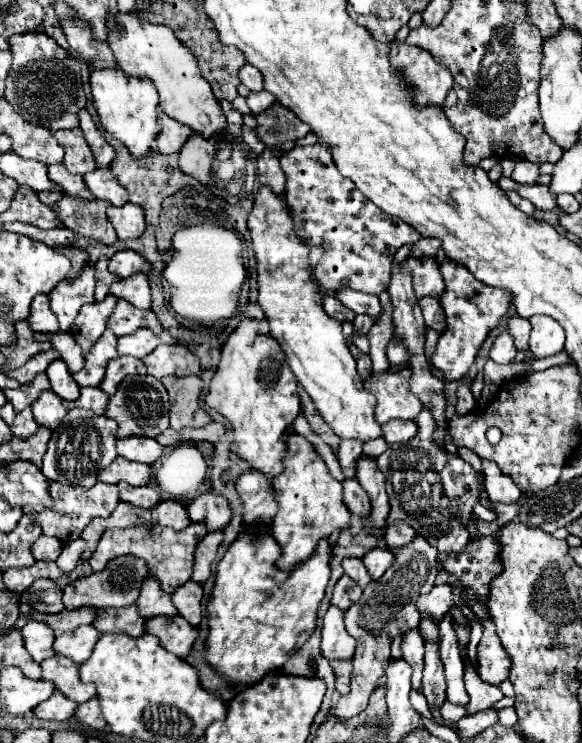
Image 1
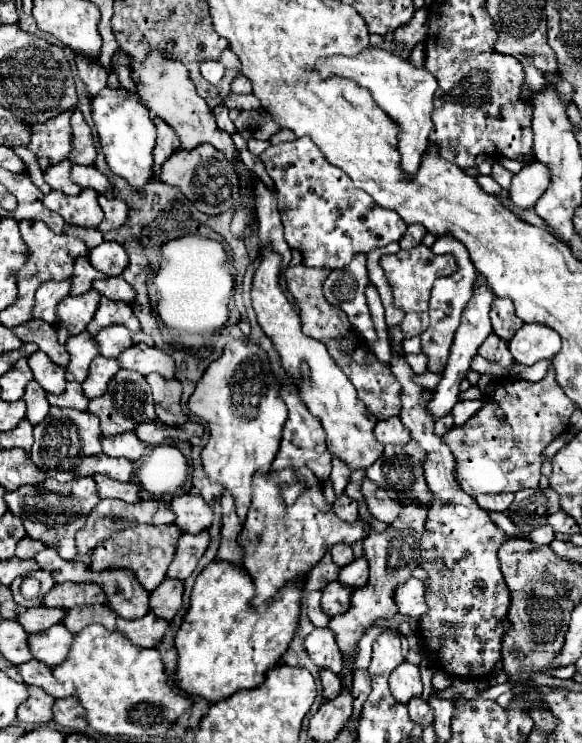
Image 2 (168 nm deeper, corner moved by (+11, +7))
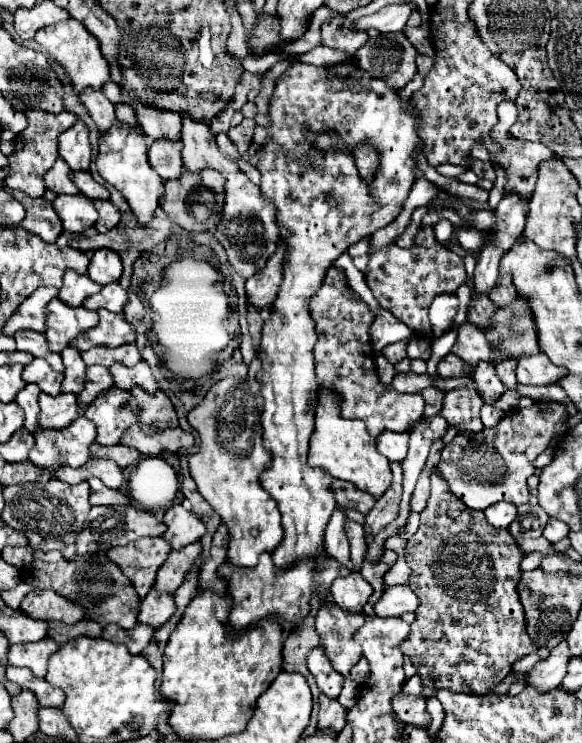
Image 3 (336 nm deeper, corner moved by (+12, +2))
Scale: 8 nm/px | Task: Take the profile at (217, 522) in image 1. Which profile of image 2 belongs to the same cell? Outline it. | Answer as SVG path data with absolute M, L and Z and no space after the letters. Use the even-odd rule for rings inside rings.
M179 495L171 501L175 513L175 525L183 533L201 533L213 521L213 511L201 495Z

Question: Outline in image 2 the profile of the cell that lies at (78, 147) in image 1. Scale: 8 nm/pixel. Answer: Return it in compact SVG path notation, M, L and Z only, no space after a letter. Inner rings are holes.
M63 111L45 123L31 125L31 141L27 147L35 153L41 171L69 157L71 151L69 119L71 111Z

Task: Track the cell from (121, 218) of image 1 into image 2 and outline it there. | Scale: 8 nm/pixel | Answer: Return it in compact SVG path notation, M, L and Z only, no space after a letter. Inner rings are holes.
M99 197L99 205L105 213L103 221L99 223L99 231L111 231L111 229L117 229L119 225L125 223L125 217L129 213L125 201L119 201L119 199L107 199L107 197Z

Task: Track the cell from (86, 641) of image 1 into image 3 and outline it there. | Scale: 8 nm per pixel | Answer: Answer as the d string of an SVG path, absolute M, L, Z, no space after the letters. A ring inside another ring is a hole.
M42 638L40 642L32 642L32 644L12 644L8 652L8 662L10 666L30 668L32 674L36 674L38 678L44 678L48 658L58 648L60 644L54 642L52 638Z

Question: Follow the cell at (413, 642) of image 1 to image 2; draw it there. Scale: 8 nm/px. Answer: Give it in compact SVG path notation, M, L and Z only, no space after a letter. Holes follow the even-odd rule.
M401 663L389 677L389 689L393 693L393 697L407 705L409 699L413 697L421 697L423 695L423 683L419 677L419 667L411 665L411 663Z

